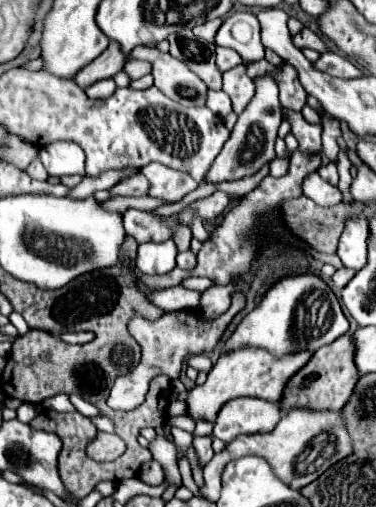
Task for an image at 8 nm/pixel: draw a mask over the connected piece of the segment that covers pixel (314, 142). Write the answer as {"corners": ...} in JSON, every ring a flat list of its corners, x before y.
{"corners":[[281,110,283,118,291,124,291,134,297,138,303,152,317,152,321,150,321,124,309,124,301,112,295,110]]}

